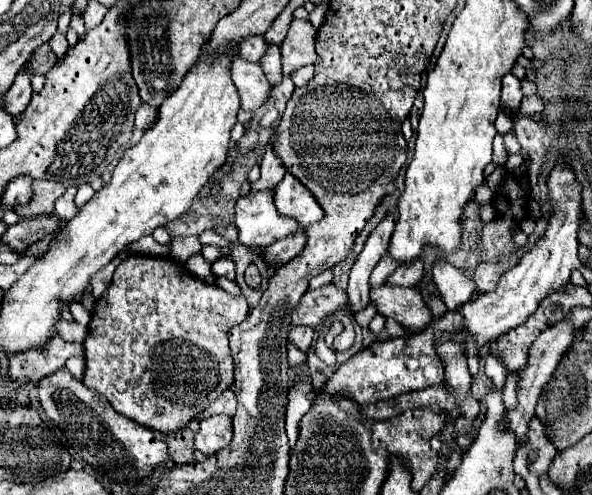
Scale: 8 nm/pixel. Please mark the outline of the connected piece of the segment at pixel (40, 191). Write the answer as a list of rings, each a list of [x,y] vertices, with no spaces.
[[[34,180],[34,200],[26,206],[18,206],[16,212],[22,218],[28,216],[44,216],[54,212],[54,202],[66,192],[64,184],[52,182],[52,180]]]

